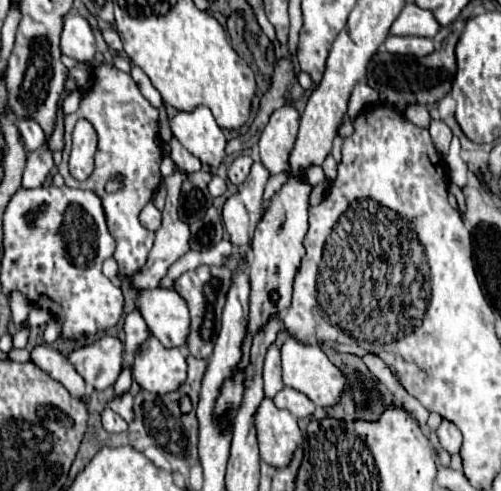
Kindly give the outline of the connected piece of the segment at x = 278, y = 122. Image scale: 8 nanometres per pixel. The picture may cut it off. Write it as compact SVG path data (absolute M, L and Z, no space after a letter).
M295 104L277 108L259 138L259 156L271 174L279 174L287 166L289 152L299 130L299 110Z

